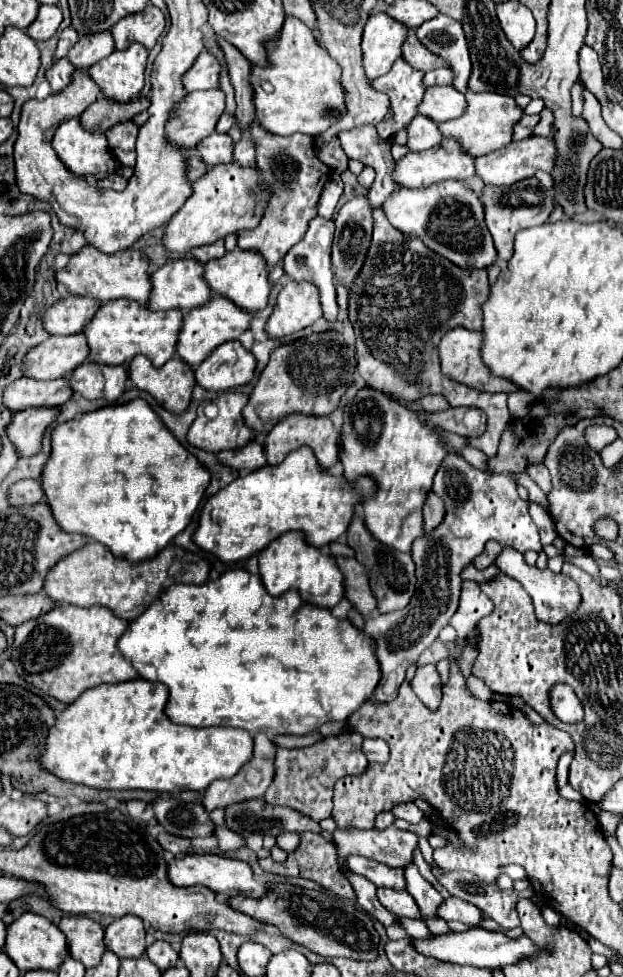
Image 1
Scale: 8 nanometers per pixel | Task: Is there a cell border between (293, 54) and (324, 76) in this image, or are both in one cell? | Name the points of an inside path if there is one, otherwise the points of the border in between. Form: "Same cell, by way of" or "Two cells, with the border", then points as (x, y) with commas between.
Same cell, by way of (308, 72)

